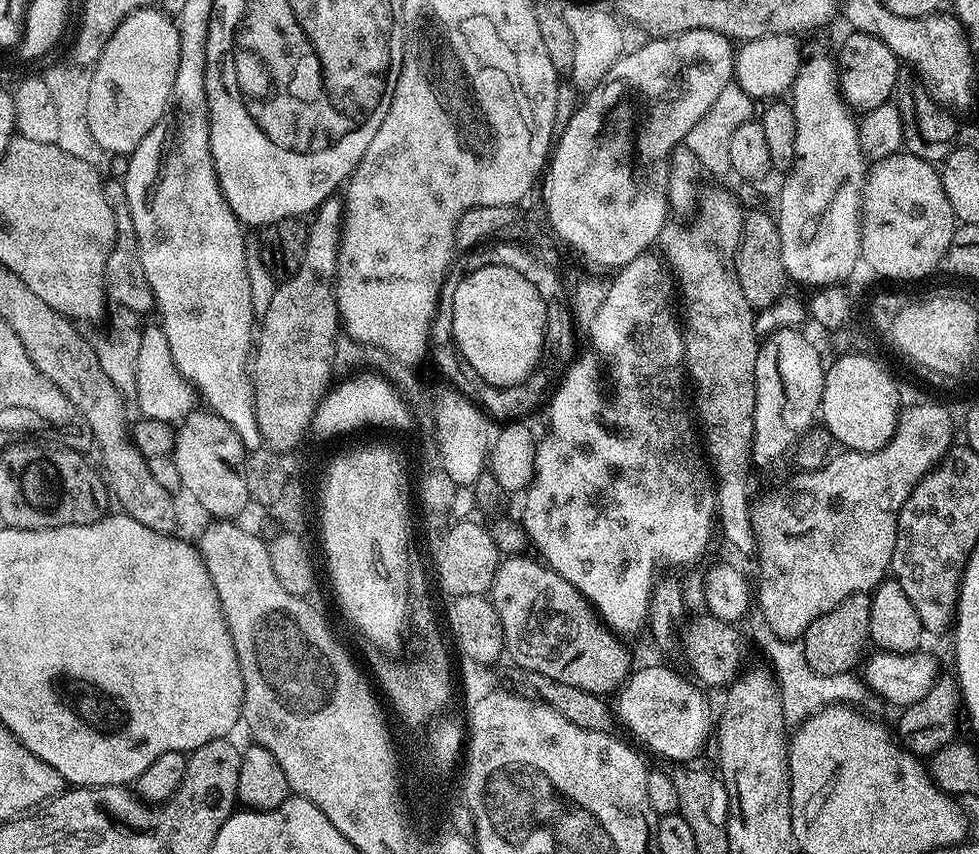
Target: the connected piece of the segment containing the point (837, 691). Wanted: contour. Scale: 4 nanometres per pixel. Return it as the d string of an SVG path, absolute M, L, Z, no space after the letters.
M769 635L764 644L764 652L768 655L767 663L774 673L776 682L780 686L780 697L784 703L785 717L800 716L807 718L813 712L819 712L821 708L827 708L829 704L841 702L856 702L852 700L864 700L870 696L869 689L859 675L847 672L846 674L818 674L806 662L803 643L795 640L779 640L777 636Z

